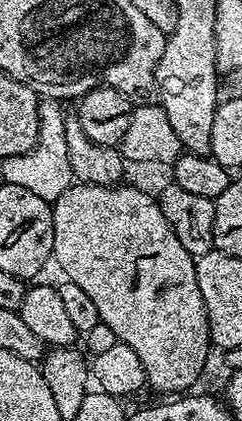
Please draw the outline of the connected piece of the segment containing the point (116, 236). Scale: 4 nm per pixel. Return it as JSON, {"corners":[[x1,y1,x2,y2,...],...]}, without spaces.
{"corners":[[75,183,53,202,53,261,54,264,57,263,63,268,62,276,66,280,77,283,77,287,83,288,93,298,100,321,104,321,112,329,113,335,117,335,119,344,133,347,133,352,140,357,141,365,145,367,147,385,155,388,159,393,167,393,163,395,183,395,190,390,187,388,202,375,203,368,207,365,207,356,213,353,209,319,205,311,205,303,201,299,201,287,197,287,196,258,191,257,189,251,181,247,181,239,173,235,173,227,169,227,158,200,154,196,150,197,145,190,134,189,127,184,120,183,112,187]]}

